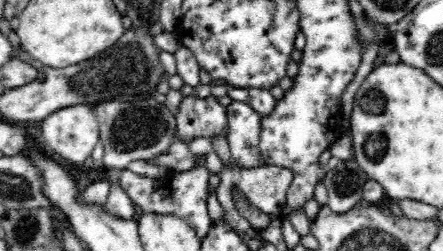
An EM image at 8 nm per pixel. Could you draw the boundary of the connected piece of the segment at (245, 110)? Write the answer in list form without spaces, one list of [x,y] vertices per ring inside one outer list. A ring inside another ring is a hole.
[[[237,100],[226,106],[226,115],[226,139],[235,163],[247,169],[265,165],[258,151],[262,116],[245,102]]]

